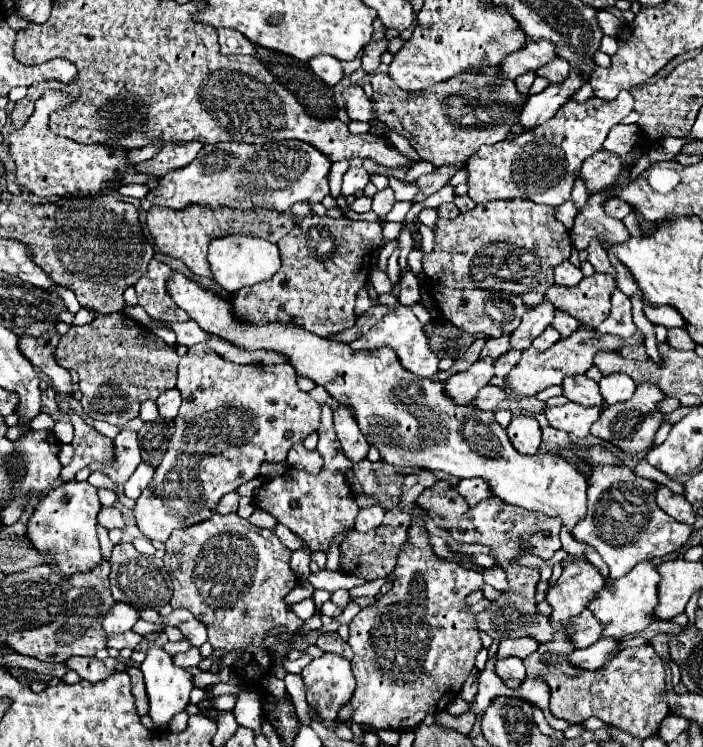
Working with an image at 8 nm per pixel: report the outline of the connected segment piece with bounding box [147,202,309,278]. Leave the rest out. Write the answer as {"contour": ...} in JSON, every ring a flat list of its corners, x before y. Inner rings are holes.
{"contour":[[189,204,183,210,173,210,165,206,151,206,147,212,147,228,159,246,159,250,167,256,179,258,185,266,199,276,211,278,211,270,207,264,207,246,213,238,223,238,229,234,243,236,259,236,271,242,279,242,287,232,295,228,309,214,309,204,295,204,289,212,273,212,267,208,251,208,251,210,233,210,233,208,207,208,201,204]]}

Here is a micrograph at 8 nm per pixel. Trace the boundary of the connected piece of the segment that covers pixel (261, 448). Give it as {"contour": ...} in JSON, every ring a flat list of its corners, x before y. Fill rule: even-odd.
{"contour":[[195,344,185,356,181,356,177,388,183,396,183,404,175,418,175,434,161,464,157,466,157,476,137,498,137,506,133,510,139,530,149,540,159,542,165,542,173,530,209,520,217,512,217,504,225,494,257,478,263,462,283,462,289,448,303,442,319,426,319,406,307,392,299,390,295,368,291,364,235,364,205,344],[199,448,223,448,223,452,207,454]]}

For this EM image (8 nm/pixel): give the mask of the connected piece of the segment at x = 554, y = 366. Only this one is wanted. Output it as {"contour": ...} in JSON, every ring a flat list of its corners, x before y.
{"contour":[[579,324,579,328,571,336,561,338,559,342,555,342,545,352,537,352,533,346,529,350,525,350,521,362,513,368,513,372,509,372,509,386,505,386,507,396,509,398,535,396,539,390,545,390,547,386,561,384,561,380,563,380,561,376,573,376,577,372,587,372,589,366,593,366,593,356,597,352,601,352,601,350,615,350,615,348,621,348,623,344,641,344,641,342,645,342,645,334,639,328,637,328,637,332,629,340,623,340,623,338,609,336,609,334,601,336,601,338,595,338,591,326]]}

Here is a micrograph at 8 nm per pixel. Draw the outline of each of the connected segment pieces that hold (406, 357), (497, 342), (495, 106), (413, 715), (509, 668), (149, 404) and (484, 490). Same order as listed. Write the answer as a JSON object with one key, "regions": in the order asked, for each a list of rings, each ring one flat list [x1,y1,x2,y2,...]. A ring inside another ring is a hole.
{"regions":[[[401,308,401,310,395,310,395,312,389,312,381,322,377,322,367,334,363,334,361,338,357,338,355,342,351,342,351,348,365,348,365,350,373,350,377,346,391,346,401,364,417,374,417,376,423,376,423,378,433,378,437,376,439,372,439,358,427,348,427,336,423,334,423,324,415,318,415,314,407,308]],[[507,332,499,338,489,338,483,352,481,352,481,358,491,356,493,360,497,360,501,354,505,354,509,350,509,340,511,340,511,334,507,334]],[[375,74,371,76,371,86,375,90,371,98,373,116,405,136,419,156,433,166,463,168,483,144,497,144,511,136,523,110,519,104,523,94,517,90,515,82,507,78,497,82,489,80,485,84,453,78,425,92,403,92,393,84,389,74]],[[413,516,411,520,409,538,405,544,401,544,397,556,391,590,375,600,375,604,361,608,361,612,349,624,349,646,355,652,351,664,359,664,359,682,351,702,339,710,341,722,351,720,355,724,373,726,375,730,415,730,427,714,445,710,457,698,463,682,475,666,475,656,481,650,481,638,477,614,471,612,467,596,483,588,483,574,467,570,457,562,441,560,433,552,425,520,427,516]],[[515,656,501,658,501,660,497,660,495,668,497,668,497,674,499,674,501,680,515,678,515,680,523,682,523,678,525,678,525,666,523,666,521,658,515,658]],[[147,400,141,404,141,412,139,412,141,420,147,422,147,420,155,420,157,416,159,416,159,412,157,412,157,404,153,400]],[[469,478,469,480,453,480,453,486,457,488,457,492,471,504,479,504,481,500,493,496,493,490,489,486,489,482,481,480,481,478]]]}

